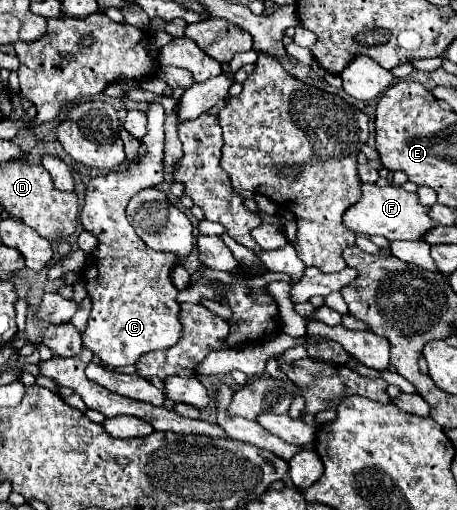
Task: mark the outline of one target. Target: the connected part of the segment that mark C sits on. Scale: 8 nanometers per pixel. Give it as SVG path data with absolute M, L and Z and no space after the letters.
M150 103L148 107L148 135L142 139L148 157L140 157L136 163L132 163L128 169L110 171L106 175L94 177L88 183L86 189L86 201L80 211L80 221L86 231L94 233L100 241L98 249L88 255L86 267L82 269L82 275L86 277L86 289L92 297L92 313L88 317L88 325L82 331L82 343L88 347L94 355L102 359L102 363L110 367L124 367L132 365L142 353L156 351L156 349L168 349L172 347L178 337L182 335L182 325L178 321L178 289L172 285L170 271L176 265L176 255L170 255L166 251L154 251L150 249L134 231L134 227L126 219L126 205L128 201L146 187L156 187L162 181L162 147L164 147L164 109L158 103Z

